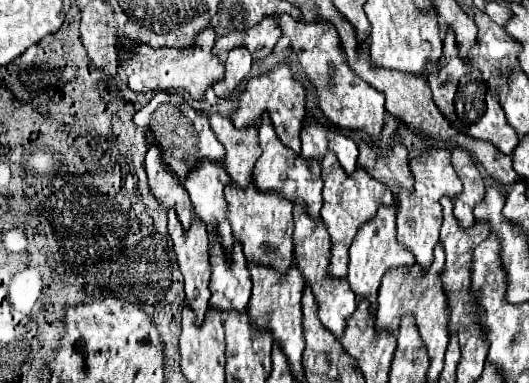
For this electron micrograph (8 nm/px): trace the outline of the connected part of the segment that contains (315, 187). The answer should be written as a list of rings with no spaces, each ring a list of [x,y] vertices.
[[[263,114],[261,126],[259,126],[259,144],[261,144],[261,158],[257,160],[257,166],[253,170],[253,186],[259,192],[275,192],[281,198],[287,198],[289,202],[303,202],[305,210],[309,214],[309,218],[321,220],[321,206],[323,206],[323,198],[321,198],[321,166],[317,162],[305,162],[303,158],[299,158],[291,148],[283,146],[281,140],[277,138],[273,124],[269,120],[267,114]]]

